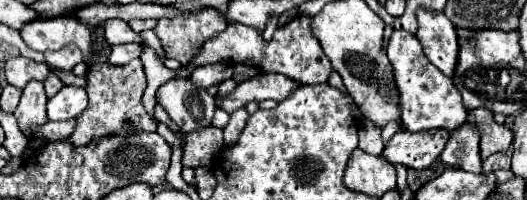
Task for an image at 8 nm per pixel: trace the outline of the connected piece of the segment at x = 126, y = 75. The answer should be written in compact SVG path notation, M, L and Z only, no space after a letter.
M134 59L124 67L112 67L110 63L92 65L86 73L86 93L90 101L84 113L80 113L80 117L76 119L76 131L68 137L72 147L84 147L104 137L154 133L158 129L158 121L142 105L144 89L146 89L146 75L144 75L144 63L140 59Z

